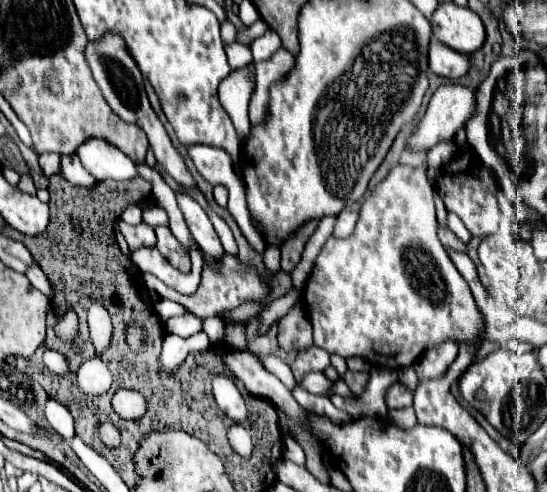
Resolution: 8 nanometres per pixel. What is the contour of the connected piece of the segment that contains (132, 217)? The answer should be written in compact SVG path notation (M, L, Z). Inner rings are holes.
M139 205L127 207L127 209L123 211L121 219L123 219L125 223L129 223L129 225L139 225L139 223L141 223L141 207L139 207Z

